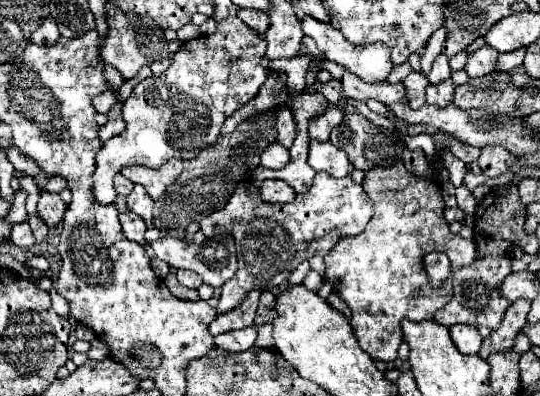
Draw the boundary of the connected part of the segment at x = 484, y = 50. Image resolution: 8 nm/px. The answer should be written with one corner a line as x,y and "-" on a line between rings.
481,47
477,49
473,55
469,55
465,71
469,77
483,77
495,71
497,65
497,51
493,51
491,47

